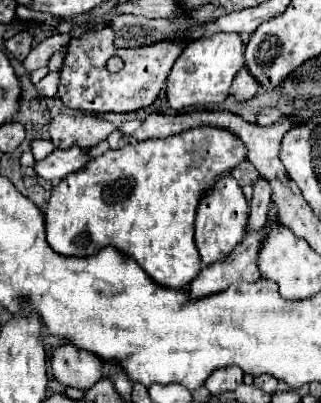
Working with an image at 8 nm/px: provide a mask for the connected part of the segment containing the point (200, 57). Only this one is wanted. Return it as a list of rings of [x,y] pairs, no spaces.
[[[216,33],[202,41],[194,41],[182,51],[178,61],[174,63],[174,69],[170,71],[166,83],[166,101],[174,111],[180,111],[184,107],[222,103],[228,97],[228,89],[234,75],[242,67],[244,67],[244,49],[240,35]]]

